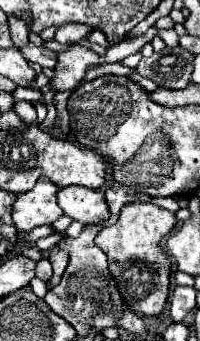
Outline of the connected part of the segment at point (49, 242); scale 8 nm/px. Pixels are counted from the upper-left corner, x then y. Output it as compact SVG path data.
M56 232L48 237L41 238L36 242L36 246L40 251L48 251L59 243L63 238L63 234Z

